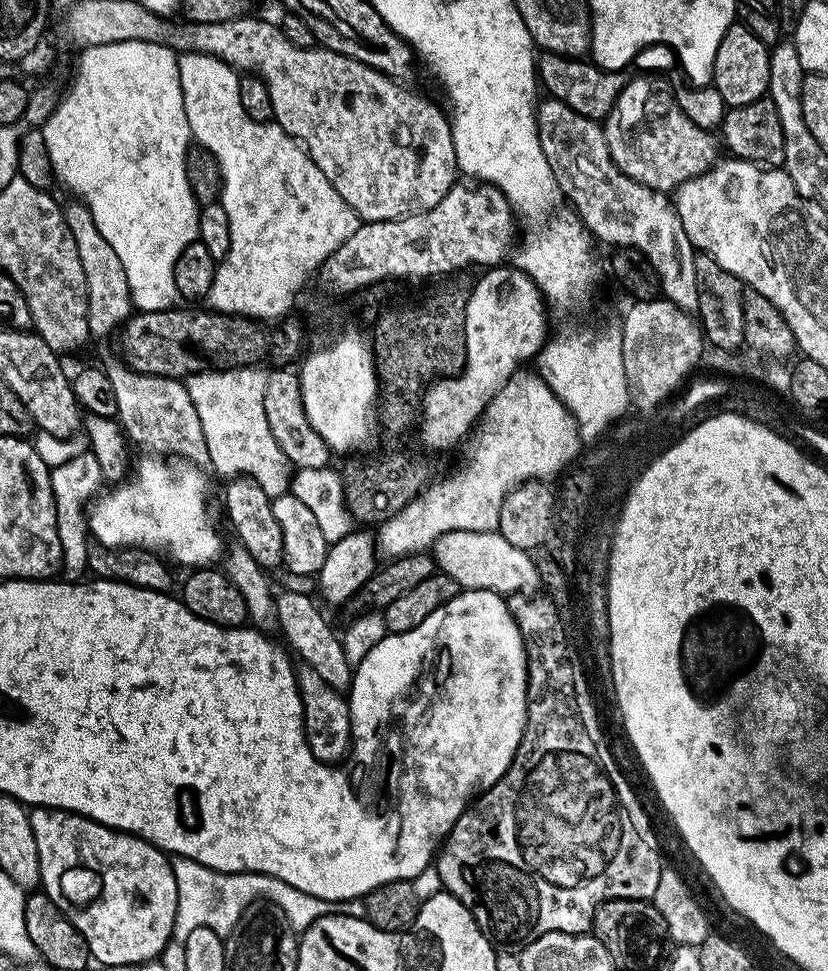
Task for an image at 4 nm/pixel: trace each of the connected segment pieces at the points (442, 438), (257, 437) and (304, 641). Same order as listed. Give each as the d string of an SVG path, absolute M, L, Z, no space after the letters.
M492 266L476 285L471 285L466 306L466 346L468 363L463 372L454 376L437 378L427 385L422 397L422 415L418 420L420 444L432 452L444 452L456 443L467 441L479 419L484 415L486 406L506 386L512 375L521 371L524 364L540 353L545 340L549 339L548 316L544 313L546 301L536 289L536 283L515 266Z
M260 366L209 370L187 377L190 402L198 412L202 434L206 436L208 464L223 478L249 476L273 498L287 496L294 475L293 465L274 442L270 422L266 422L266 382L268 372Z
M285 590L277 591L275 598L276 623L279 631L284 631L285 638L293 648L291 651L293 653L296 651L304 659L303 663L314 670L314 674L318 674L322 682L326 682L326 686L338 692L347 693L352 686L354 668L346 662L343 639L328 625L327 618L320 613L321 605L319 603L316 605L316 600L311 596Z

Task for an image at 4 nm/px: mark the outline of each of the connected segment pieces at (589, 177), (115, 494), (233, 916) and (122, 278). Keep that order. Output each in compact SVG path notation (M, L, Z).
M545 99L536 109L536 125L538 138L542 142L542 154L546 154L546 162L550 162L550 170L554 170L554 178L560 187L561 197L568 200L584 227L592 233L597 241L612 244L616 248L633 248L643 254L656 271L659 291L663 299L674 302L683 312L696 312L698 306L698 278L696 277L697 249L692 247L686 230L682 230L682 222L676 213L675 203L665 193L655 192L642 182L634 182L610 158L610 150L606 146L603 127L597 121L586 118L560 100Z
M144 454L137 464L135 461L134 471L128 479L109 487L112 489L105 496L97 495L91 501L86 512L91 539L95 543L97 540L98 543L105 544L108 547L105 549L108 550L142 548L163 554L169 561L192 564L188 566L215 565L225 555L226 543L224 544L211 514L208 513L208 484L200 472L203 471L190 460L165 458L160 454Z
M195 862L187 865L188 872L180 872L178 883L178 910L176 911L175 935L185 938L199 927L209 928L223 938L234 930L238 918L250 905L257 902L276 904L284 912L293 929L308 930L315 925L317 918L335 913L338 908L341 916L364 916L364 900L319 900L286 882L261 872L215 872L212 868L203 868Z
M83 202L63 205L64 217L74 234L78 246L78 258L82 258L82 270L86 270L86 294L88 295L88 331L93 337L108 336L124 327L124 321L133 315L132 295L126 282L126 270L122 270L122 258L114 254L110 242L98 234L94 218Z

